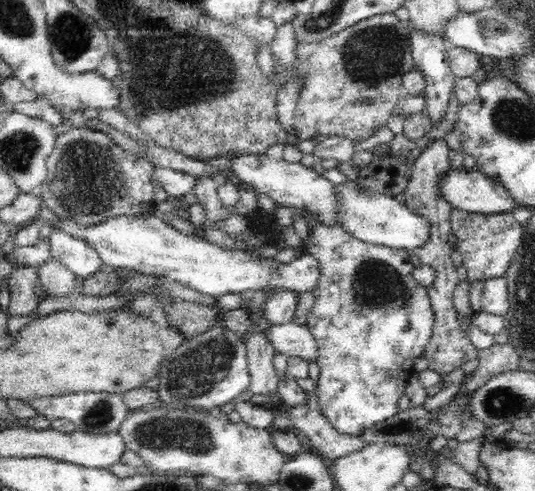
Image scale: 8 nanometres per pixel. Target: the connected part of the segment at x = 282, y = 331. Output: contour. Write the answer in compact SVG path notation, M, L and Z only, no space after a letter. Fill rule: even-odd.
M295 321L283 325L273 325L267 329L273 347L277 353L289 357L298 357L304 362L317 361L317 340L305 324Z

